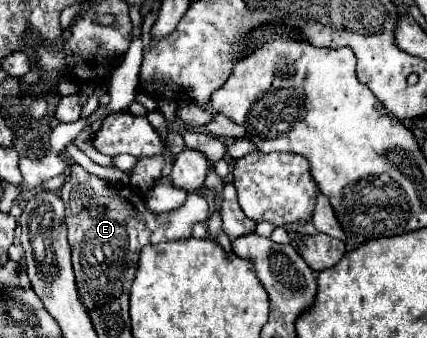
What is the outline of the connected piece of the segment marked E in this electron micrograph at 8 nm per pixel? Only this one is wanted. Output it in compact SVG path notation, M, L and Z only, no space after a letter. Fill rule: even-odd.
M79 164L69 166L69 178L61 186L61 200L65 202L65 224L69 232L69 246L73 254L73 268L77 278L77 288L81 292L81 302L85 308L93 308L95 304L105 304L105 300L113 300L113 296L121 296L121 292L127 292L131 288L131 282L135 278L139 252L145 244L159 244L159 242L173 242L173 240L189 240L193 234L193 226L199 222L205 222L209 218L209 202L201 194L187 195L183 206L165 214L155 214L147 208L147 202L139 190L127 192L127 188L119 188L117 184L111 184L109 180L103 180L99 176L89 174Z

